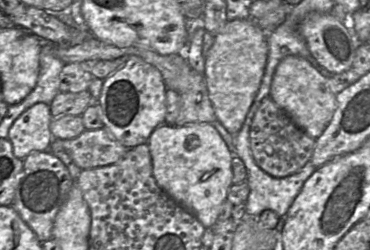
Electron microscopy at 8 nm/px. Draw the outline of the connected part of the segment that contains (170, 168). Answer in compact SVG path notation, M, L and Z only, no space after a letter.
M201 122L186 125L163 123L153 130L146 144L151 155L153 177L160 189L192 212L206 229L212 229L232 185L233 156L215 127Z

